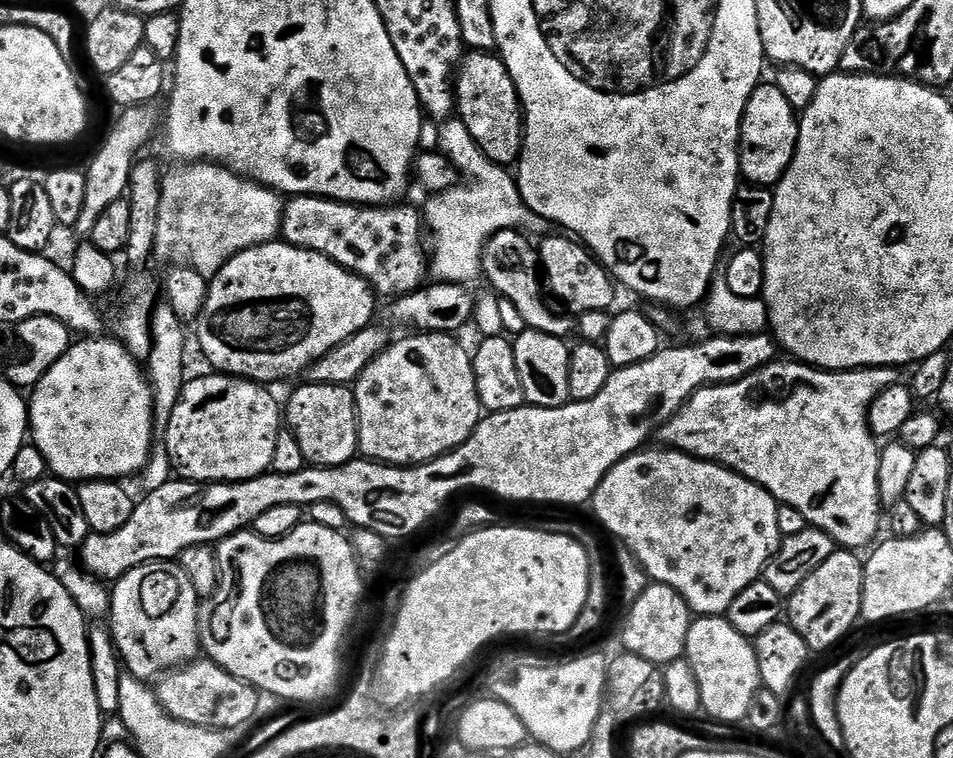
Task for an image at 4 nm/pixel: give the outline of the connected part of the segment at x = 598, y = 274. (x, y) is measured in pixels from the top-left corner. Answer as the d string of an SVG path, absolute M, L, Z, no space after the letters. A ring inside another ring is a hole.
M548 236L538 244L538 255L547 287L549 284L553 294L558 299L565 300L570 307L576 308L577 313L609 311L613 307L611 304L616 300L618 288L608 269L583 243L564 236Z

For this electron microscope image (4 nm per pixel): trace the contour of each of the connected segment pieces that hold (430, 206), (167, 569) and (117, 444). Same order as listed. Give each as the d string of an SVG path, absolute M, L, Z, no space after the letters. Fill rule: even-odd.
M459 118L446 120L439 128L441 153L448 158L450 163L461 175L472 180L468 184L461 183L451 186L445 191L431 195L426 206L424 205L423 217L425 225L430 226L432 236L432 252L430 254L430 274L431 277L441 283L460 284L469 286L470 283L481 277L483 273L484 249L488 241L495 233L502 229L514 229L521 231L526 226L527 218L530 215L528 205L521 196L517 179L507 173L509 172L503 165L497 165L492 160L482 154L480 148L466 130L466 126Z
M153 562L139 564L121 580L115 581L110 592L110 631L116 651L126 669L127 675L136 676L145 682L155 681L181 666L192 663L201 655L200 643L200 606L202 598L194 590L194 582L186 570L176 562Z
M103 334L77 339L72 347L66 350L66 354L62 354L62 358L58 358L58 362L54 362L54 366L50 366L50 370L46 370L46 374L36 383L35 388L31 389L28 400L30 440L38 450L42 450L42 454L48 463L48 472L61 480L69 482L114 480L120 482L125 479L123 476L132 476L135 472L142 471L148 464L148 455L152 452L152 396L154 396L154 389L141 361L136 360L128 352L127 346L122 344L119 339L113 338L111 340L109 336Z

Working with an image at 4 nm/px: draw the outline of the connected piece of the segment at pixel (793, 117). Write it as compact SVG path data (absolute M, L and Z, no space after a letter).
M761 82L746 102L744 117L740 123L740 175L749 184L775 186L796 153L800 137L800 121L797 109L786 102L782 90L774 82Z

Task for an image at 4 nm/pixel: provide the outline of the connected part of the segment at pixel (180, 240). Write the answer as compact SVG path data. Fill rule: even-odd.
M188 162L180 168L177 172L172 172L163 177L161 190L161 204L158 206L157 216L157 238L155 255L161 256L164 260L172 260L173 265L187 266L193 268L200 276L211 278L217 272L222 270L225 260L229 260L231 256L238 255L239 252L245 252L248 248L257 248L260 244L271 244L280 236L280 223L284 221L284 206L285 201L282 199L281 193L274 192L270 188L265 188L263 184L248 179L247 176L239 176L237 172L231 172L230 169L224 168L221 164L213 164L211 162Z

